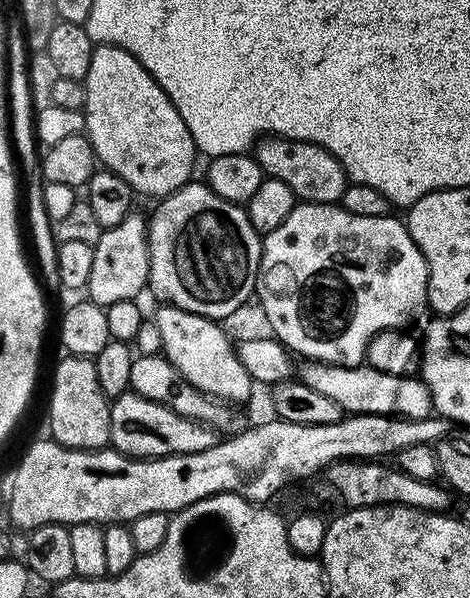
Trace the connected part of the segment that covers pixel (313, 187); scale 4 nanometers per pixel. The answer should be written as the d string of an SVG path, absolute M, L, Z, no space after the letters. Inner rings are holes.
M265 136L256 143L255 157L266 176L283 180L283 184L287 184L287 188L291 188L291 192L301 202L332 206L340 203L343 192L351 185L351 179L345 175L339 160L335 160L327 148L314 142Z

